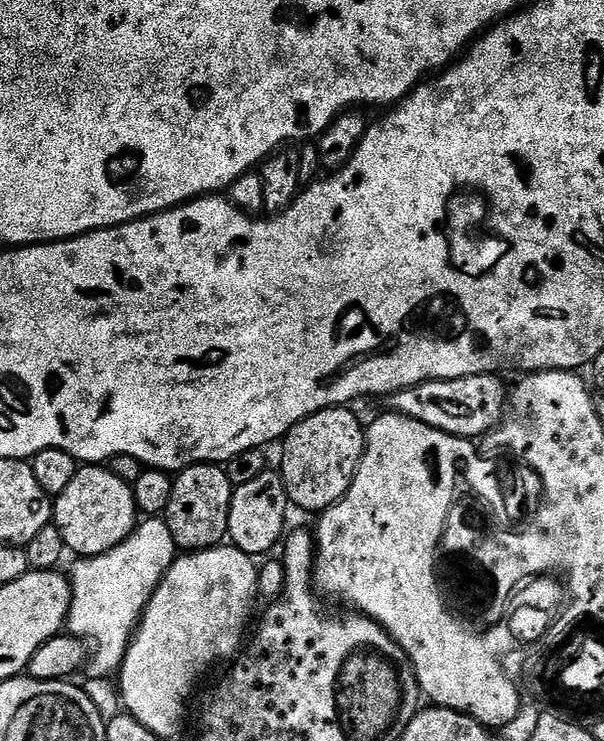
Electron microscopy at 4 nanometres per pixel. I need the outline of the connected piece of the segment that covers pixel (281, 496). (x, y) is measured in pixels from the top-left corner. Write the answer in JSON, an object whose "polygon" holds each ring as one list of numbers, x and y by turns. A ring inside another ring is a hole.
{"polygon":[[266,470,246,482,246,486,238,486,232,493,230,502,230,518,228,519,228,535,231,547,242,550,253,558,264,558,272,547,281,543,285,535,284,515,290,509,288,492,284,488,284,479,279,471]]}

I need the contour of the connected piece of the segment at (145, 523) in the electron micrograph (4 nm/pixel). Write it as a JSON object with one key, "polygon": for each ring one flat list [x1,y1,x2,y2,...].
{"polygon":[[144,518,118,546,106,554,77,559,70,571,72,601,66,628,71,635,91,646,82,669,83,675,88,675,90,680,82,687,106,724,121,713,122,701,115,683,103,676,115,677,119,673,120,663,124,661,128,644,140,625,146,606,177,555,168,521]]}

